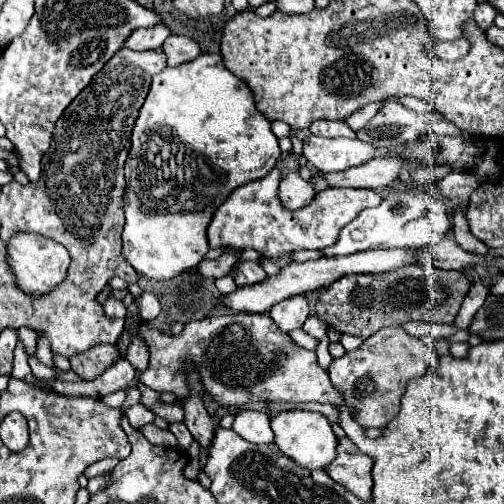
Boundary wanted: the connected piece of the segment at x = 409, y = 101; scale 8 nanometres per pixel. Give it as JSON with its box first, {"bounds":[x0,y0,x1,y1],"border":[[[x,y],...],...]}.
{"bounds":[400,96,432,112],"border":[[[404,96],[404,98],[400,98],[400,102],[406,106],[406,108],[410,108],[410,110],[414,110],[414,112],[430,112],[432,108],[424,102],[424,100],[420,100],[420,98],[412,98],[412,96]]]}

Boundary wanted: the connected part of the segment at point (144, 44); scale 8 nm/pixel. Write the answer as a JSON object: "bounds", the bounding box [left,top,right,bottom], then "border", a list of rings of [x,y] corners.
{"bounds":[124,24,172,50],"border":[[[156,24],[152,28],[138,28],[130,34],[124,46],[130,50],[160,50],[168,36],[172,36],[172,30],[166,24]]]}

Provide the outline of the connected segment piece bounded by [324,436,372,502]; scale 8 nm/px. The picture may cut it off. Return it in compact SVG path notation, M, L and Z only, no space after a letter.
M347 436L338 440L337 456L324 470L362 502L372 500L372 458L362 454Z

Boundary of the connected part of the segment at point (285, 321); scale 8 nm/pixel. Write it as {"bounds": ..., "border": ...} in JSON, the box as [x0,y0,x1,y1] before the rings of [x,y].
{"bounds":[270,294,308,332],"border":[[[302,294],[292,296],[292,298],[284,300],[284,302],[278,302],[270,310],[270,316],[272,316],[272,320],[276,322],[276,326],[282,332],[290,332],[294,328],[302,328],[304,320],[308,318],[308,300]]]}

